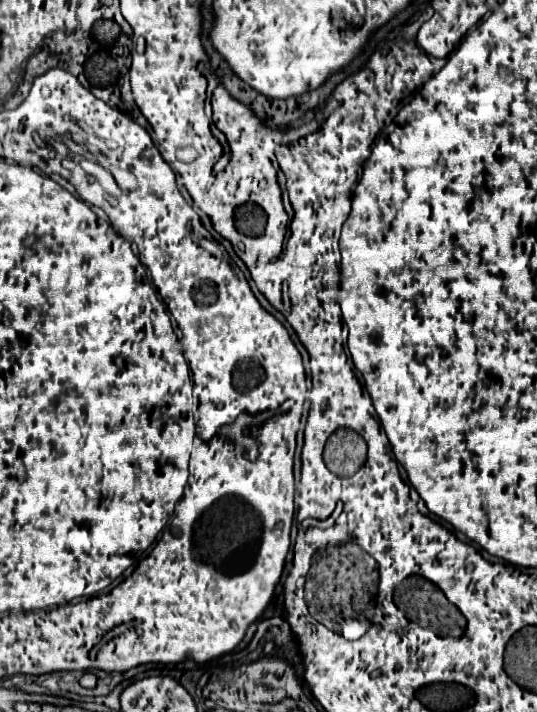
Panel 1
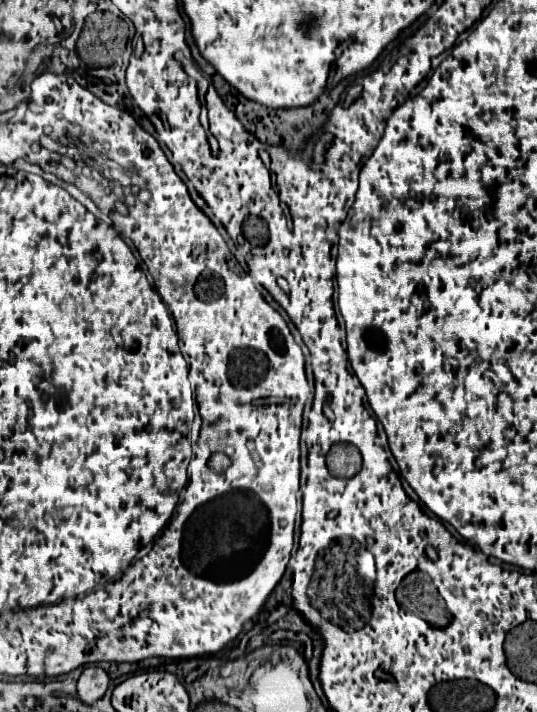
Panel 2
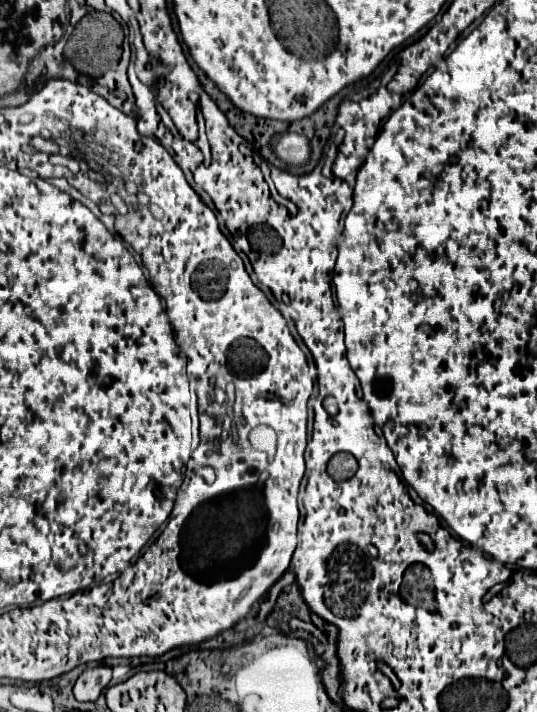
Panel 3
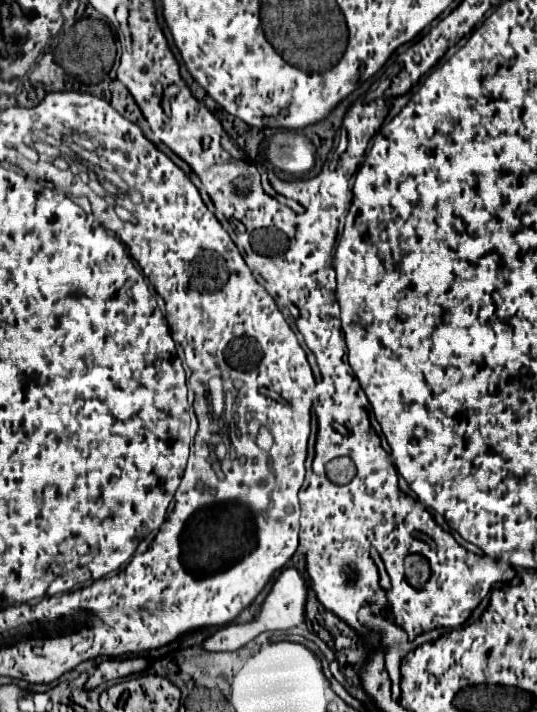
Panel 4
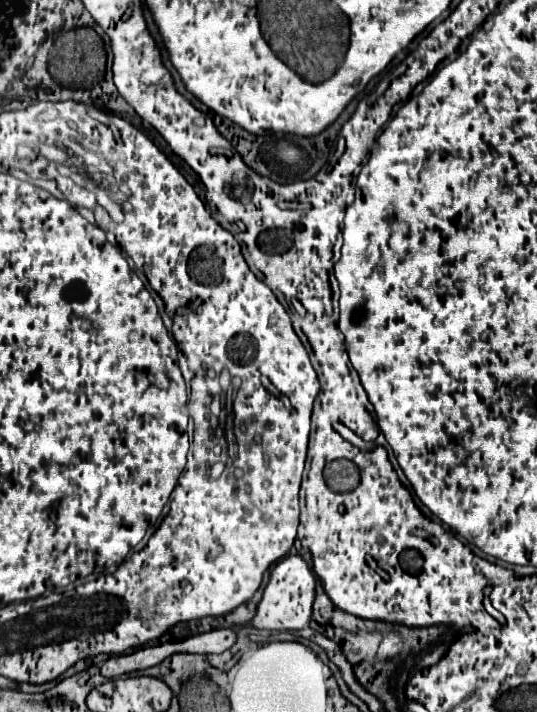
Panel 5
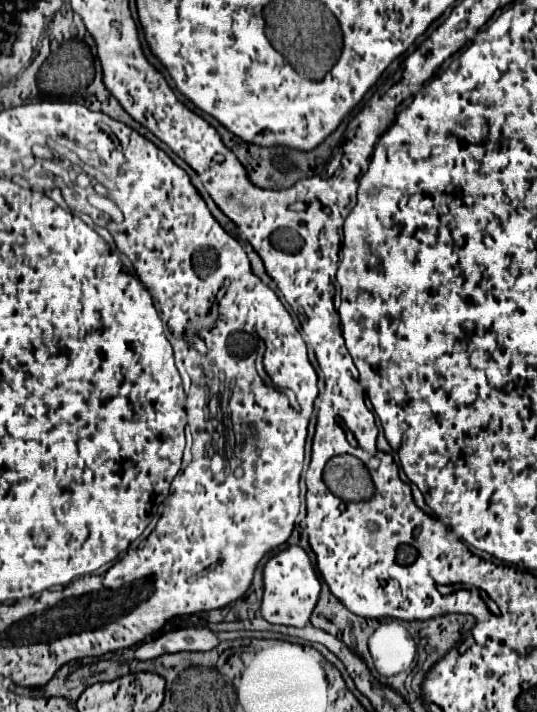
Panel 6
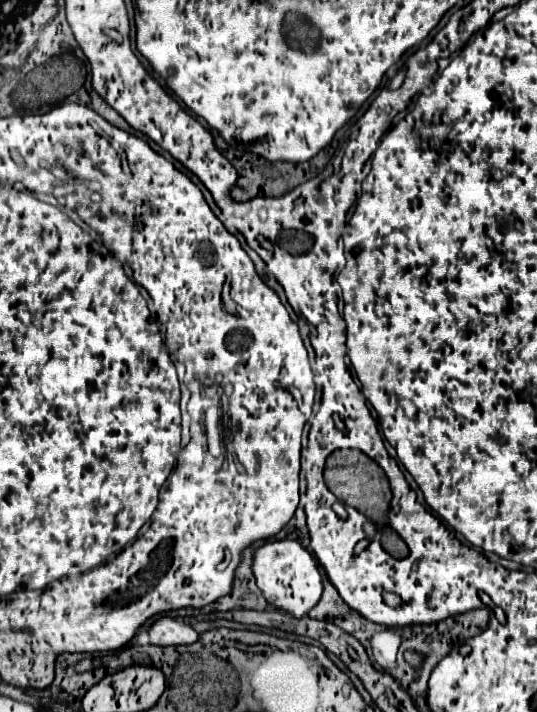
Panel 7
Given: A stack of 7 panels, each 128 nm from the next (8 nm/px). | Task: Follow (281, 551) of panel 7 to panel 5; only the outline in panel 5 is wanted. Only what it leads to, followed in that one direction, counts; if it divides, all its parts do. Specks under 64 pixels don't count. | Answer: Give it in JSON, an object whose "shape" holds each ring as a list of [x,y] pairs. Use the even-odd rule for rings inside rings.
{"shape":[[[300,556],[282,558],[270,574],[270,582],[264,590],[256,616],[252,618],[250,624],[258,630],[302,630],[310,622],[314,588],[316,588],[316,578]]]}

